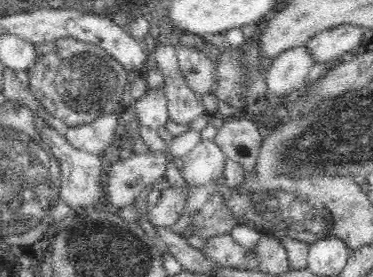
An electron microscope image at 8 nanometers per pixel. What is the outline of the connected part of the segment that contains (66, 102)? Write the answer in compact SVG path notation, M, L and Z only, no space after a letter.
M70 37L38 44L35 48L36 64L27 70L27 87L57 120L69 128L78 127L93 122L102 114L124 108L122 94L127 83L127 71L106 50Z

